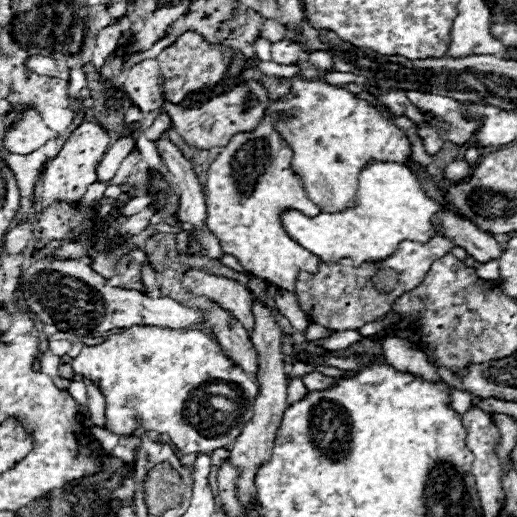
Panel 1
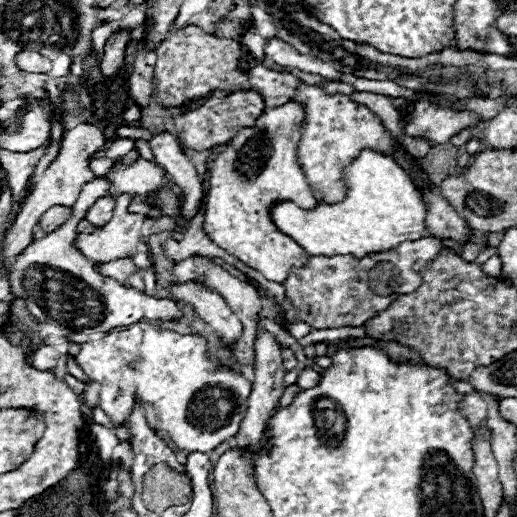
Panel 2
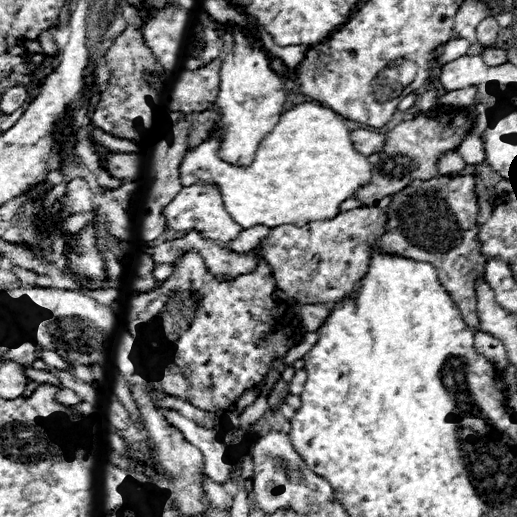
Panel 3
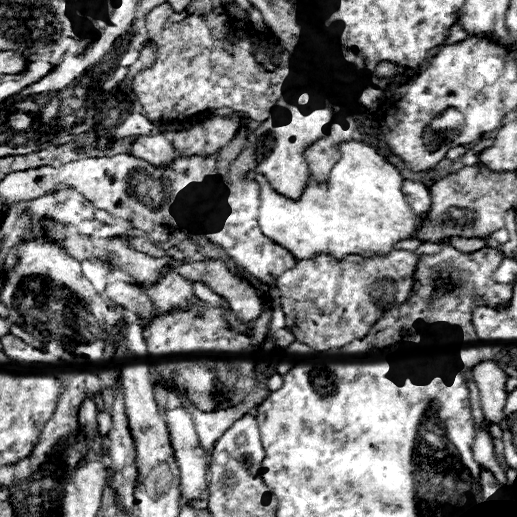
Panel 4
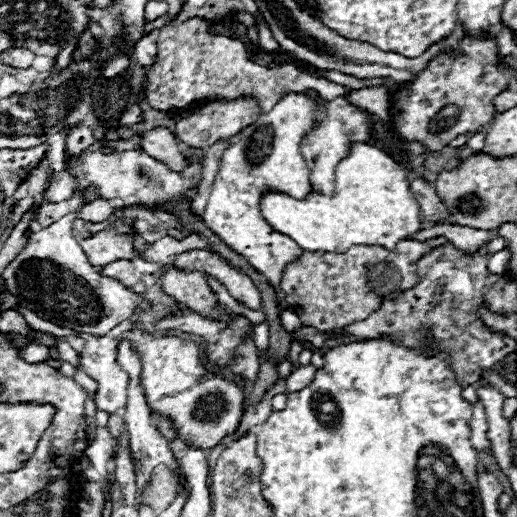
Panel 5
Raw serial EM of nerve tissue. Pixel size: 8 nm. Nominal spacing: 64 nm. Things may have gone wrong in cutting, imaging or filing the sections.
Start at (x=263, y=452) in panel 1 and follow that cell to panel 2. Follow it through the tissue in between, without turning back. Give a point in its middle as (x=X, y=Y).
(x=268, y=389)

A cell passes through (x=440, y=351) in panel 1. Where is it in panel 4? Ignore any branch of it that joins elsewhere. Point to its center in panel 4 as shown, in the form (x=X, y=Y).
(x=448, y=286)

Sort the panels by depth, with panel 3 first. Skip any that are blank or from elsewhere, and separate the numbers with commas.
3, 4, 5, 2, 1

